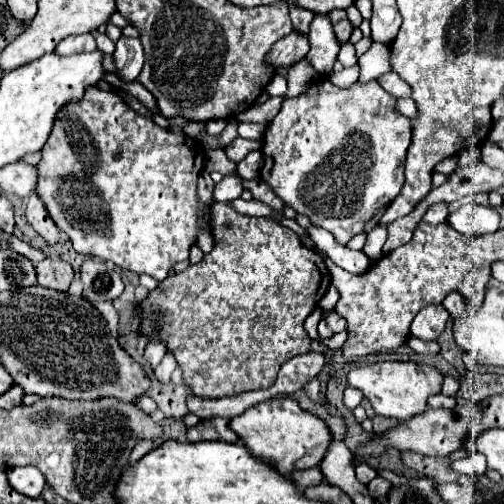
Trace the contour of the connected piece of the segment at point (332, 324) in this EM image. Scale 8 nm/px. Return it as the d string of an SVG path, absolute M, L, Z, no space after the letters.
M330 311L330 313L326 315L326 323L328 323L328 327L330 327L334 333L340 333L340 331L346 329L346 319L344 319L344 317L338 317L336 311Z

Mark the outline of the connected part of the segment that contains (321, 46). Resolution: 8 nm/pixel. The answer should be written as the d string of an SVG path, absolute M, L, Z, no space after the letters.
M314 13L314 21L310 25L308 39L310 39L310 51L306 55L306 61L320 75L328 75L332 71L332 65L338 57L342 43L338 41L332 21L326 13Z

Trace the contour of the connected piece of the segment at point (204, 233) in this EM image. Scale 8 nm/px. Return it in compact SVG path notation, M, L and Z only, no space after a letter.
M200 225L200 231L198 231L198 247L200 247L204 253L208 253L210 247L212 247L212 233L210 233L204 225Z

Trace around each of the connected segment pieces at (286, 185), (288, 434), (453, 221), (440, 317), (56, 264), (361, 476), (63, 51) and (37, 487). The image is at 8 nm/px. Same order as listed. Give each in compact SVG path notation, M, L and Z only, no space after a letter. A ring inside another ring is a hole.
M322 77L306 93L284 99L280 113L268 123L262 143L266 163L260 169L260 179L296 213L306 215L316 227L328 229L340 243L348 243L400 193L410 137L412 121L396 109L396 97L386 93L378 81L358 81L348 89L340 89Z
M274 397L270 401L264 401L264 403L258 403L258 405L246 409L242 415L238 415L230 421L230 429L234 429L234 433L244 441L244 447L256 459L270 463L282 475L290 475L296 469L308 469L308 467L320 463L320 459L324 457L328 443L332 439L326 423L322 419L314 417L312 413L304 411L298 405L298 401L290 399L290 397ZM304 457L310 457L308 467L296 467L300 463L300 459L304 459Z
M466 203L448 215L448 223L458 233L464 233L468 237L480 237L480 235L498 231L500 215L492 207L478 205L478 203Z
M438 303L438 305L426 305L426 309L422 309L420 315L414 317L410 333L414 337L418 337L418 339L434 341L442 333L448 317L450 317L450 313L446 311L446 307L442 303Z
M44 259L36 265L38 271L38 283L50 289L58 289L58 291L68 291L74 271L70 267L70 263L66 261L58 261L58 259Z
M358 465L356 467L356 479L364 485L368 485L372 479L376 477L376 469L372 469L370 465Z
M86 33L86 35L74 35L74 37L62 39L56 47L56 53L62 57L68 57L78 53L92 53L94 49L96 49L96 41L90 33Z
M30 465L8 469L6 475L8 475L8 483L12 485L12 489L16 489L18 493L22 493L26 497L40 497L44 483L46 483L44 475Z

